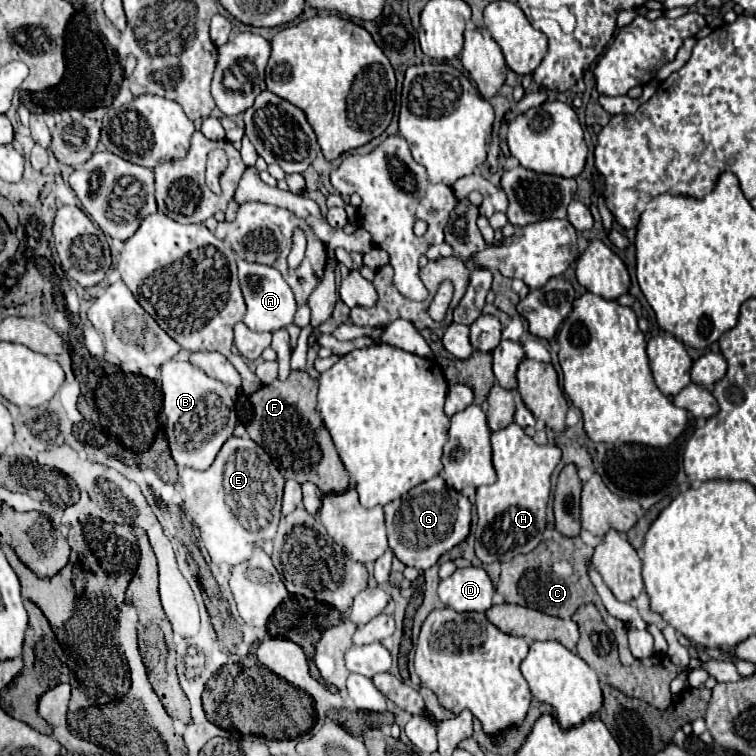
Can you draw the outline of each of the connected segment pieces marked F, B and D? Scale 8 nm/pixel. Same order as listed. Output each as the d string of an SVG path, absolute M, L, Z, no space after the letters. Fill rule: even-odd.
M291 370L287 380L275 378L271 384L263 384L249 396L253 404L253 420L245 426L251 440L255 440L279 468L285 478L297 482L313 482L323 494L343 492L349 486L347 470L335 450L331 434L327 432L319 410L317 391L319 381L305 370Z
M167 362L165 364L165 390L163 390L163 412L167 416L165 434L177 466L205 470L215 460L223 442L233 434L237 424L235 404L219 380L209 378L189 362Z
M481 566L457 568L439 584L439 598L457 612L485 612L491 608L495 588Z

